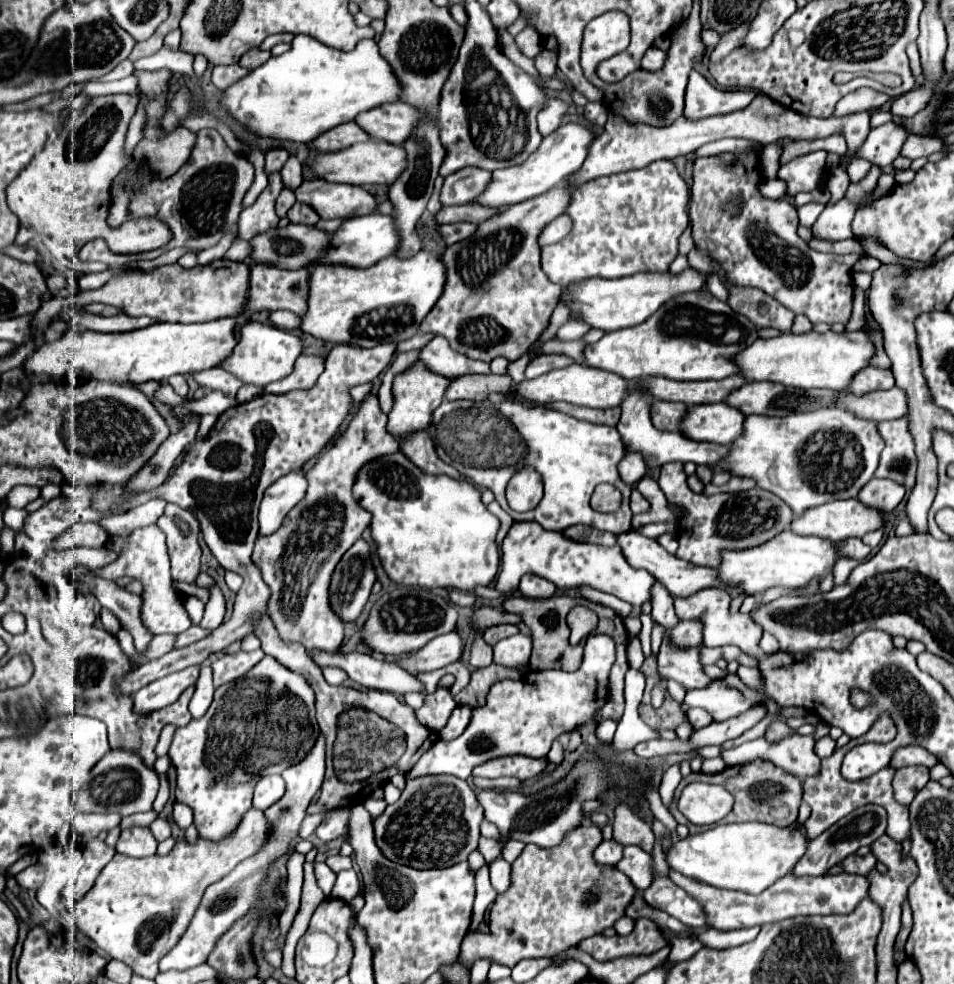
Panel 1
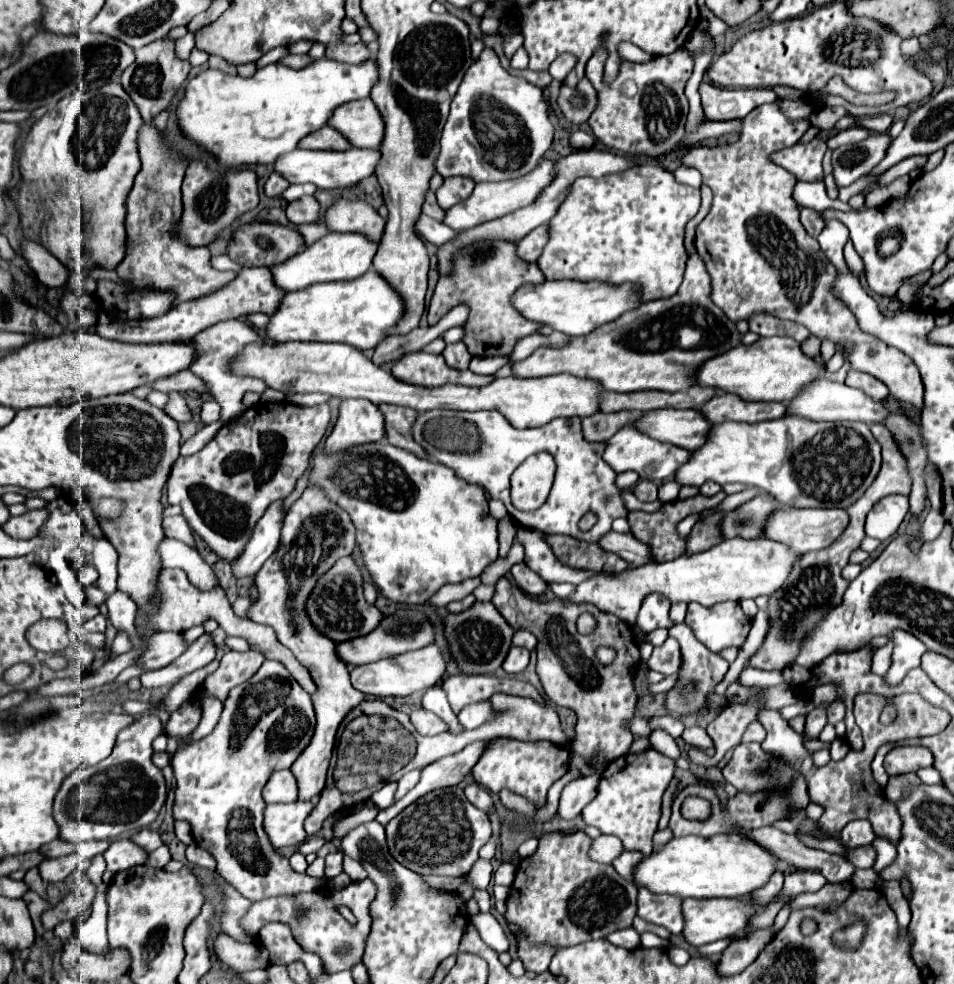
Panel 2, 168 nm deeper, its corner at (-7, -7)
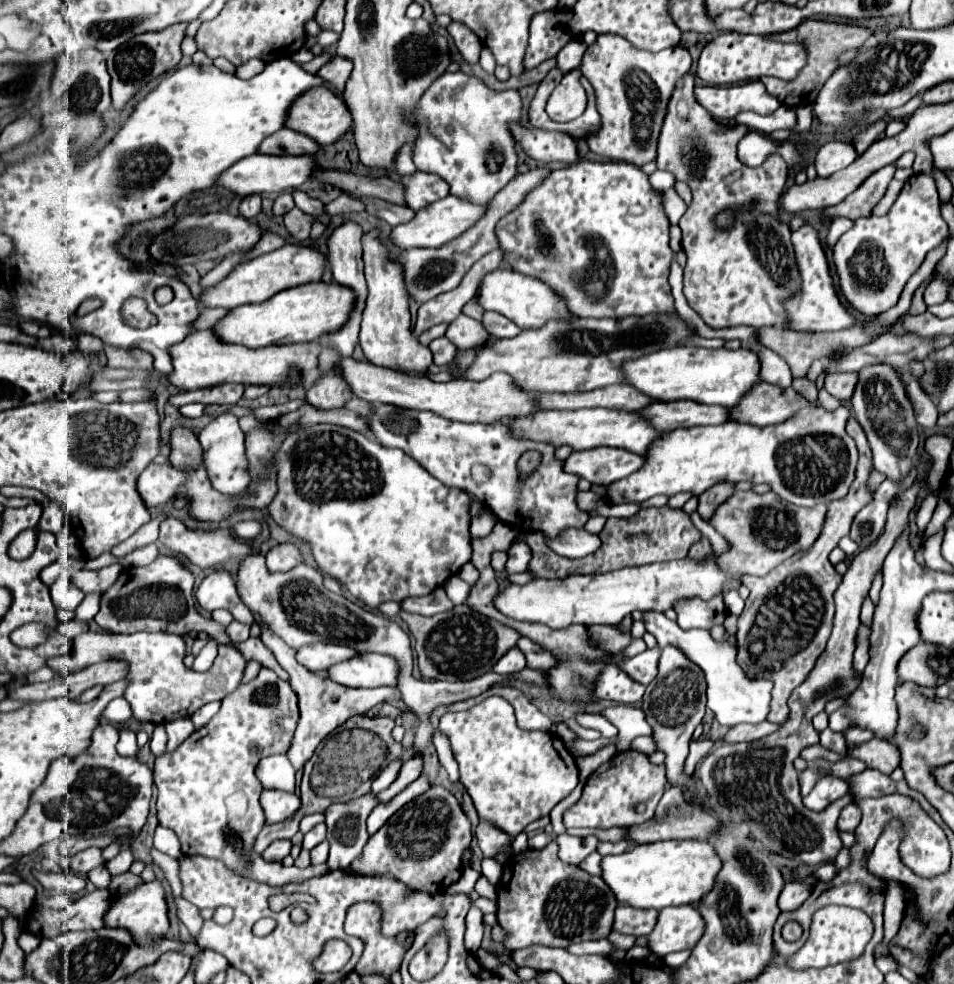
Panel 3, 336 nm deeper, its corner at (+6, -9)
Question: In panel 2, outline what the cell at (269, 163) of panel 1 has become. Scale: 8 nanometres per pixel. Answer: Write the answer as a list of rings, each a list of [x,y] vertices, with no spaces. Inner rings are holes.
[[[272,174],[272,176],[266,180],[264,192],[266,192],[266,196],[280,196],[288,186],[290,186],[290,184],[288,184],[288,180],[284,180],[284,176]]]

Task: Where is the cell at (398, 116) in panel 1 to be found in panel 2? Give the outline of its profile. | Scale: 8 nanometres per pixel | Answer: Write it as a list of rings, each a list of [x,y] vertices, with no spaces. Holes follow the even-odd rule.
[[[372,100],[344,104],[332,118],[332,128],[344,132],[356,148],[380,148],[384,140],[384,118]]]

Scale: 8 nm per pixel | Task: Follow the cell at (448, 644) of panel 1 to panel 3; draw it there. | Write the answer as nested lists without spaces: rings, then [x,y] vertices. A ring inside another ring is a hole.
[[[357,654],[345,662],[327,668],[333,682],[343,686],[395,686],[399,666],[385,654]]]

